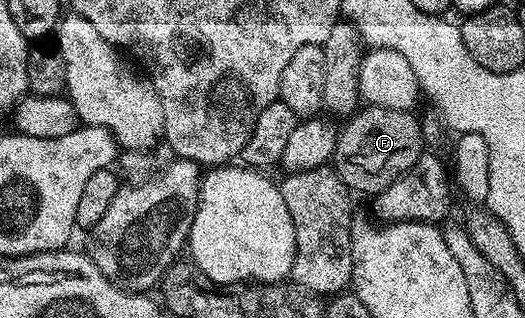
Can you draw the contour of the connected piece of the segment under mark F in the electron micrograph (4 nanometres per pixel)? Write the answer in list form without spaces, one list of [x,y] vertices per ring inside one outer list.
[[[365,105],[343,123],[345,126],[336,136],[336,150],[332,154],[331,165],[349,191],[357,195],[378,195],[410,168],[414,168],[426,150],[420,122],[414,115],[407,110]]]

